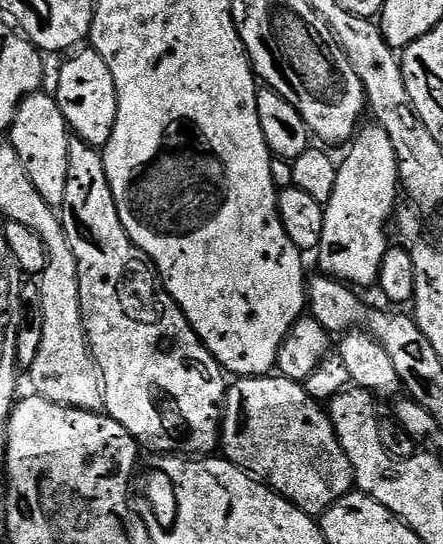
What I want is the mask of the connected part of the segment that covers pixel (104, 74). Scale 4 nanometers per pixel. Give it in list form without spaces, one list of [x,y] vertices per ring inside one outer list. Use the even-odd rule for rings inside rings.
[[[91,49],[77,50],[68,58],[72,57],[60,67],[54,90],[55,101],[66,117],[69,132],[94,148],[103,149],[110,141],[119,107],[110,65],[106,65],[99,53]]]

